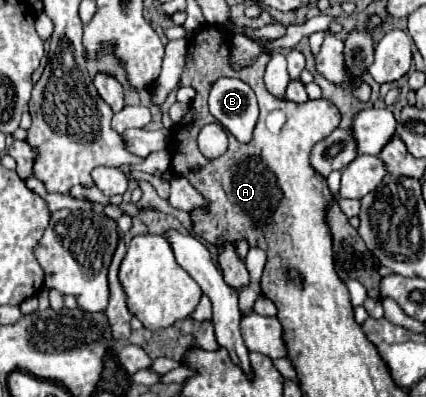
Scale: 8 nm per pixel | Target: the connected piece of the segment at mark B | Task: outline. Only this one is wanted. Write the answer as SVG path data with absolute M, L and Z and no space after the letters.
M221 78L213 84L209 110L227 128L237 142L249 144L259 118L255 92L239 78Z

